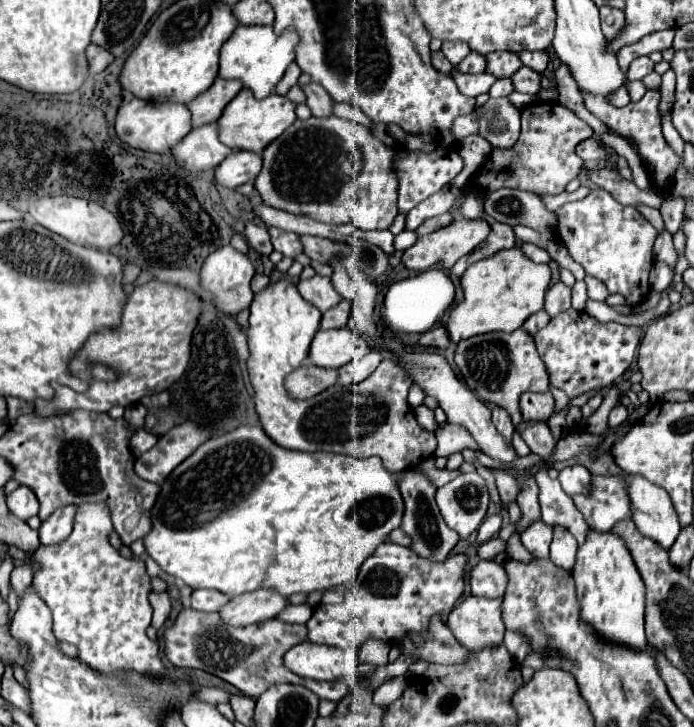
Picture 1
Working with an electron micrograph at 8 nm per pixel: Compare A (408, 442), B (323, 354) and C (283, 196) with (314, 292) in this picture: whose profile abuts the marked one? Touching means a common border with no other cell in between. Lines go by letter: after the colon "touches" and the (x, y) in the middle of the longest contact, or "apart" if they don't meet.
A: touches (307, 300)
B: apart
C: apart

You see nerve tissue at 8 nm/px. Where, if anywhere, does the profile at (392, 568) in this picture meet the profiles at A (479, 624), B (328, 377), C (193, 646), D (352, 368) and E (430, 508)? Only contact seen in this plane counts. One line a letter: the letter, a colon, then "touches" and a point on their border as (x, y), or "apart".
A: touches (451, 610)
B: apart
C: touches (306, 631)
D: apart
E: touches (425, 557)

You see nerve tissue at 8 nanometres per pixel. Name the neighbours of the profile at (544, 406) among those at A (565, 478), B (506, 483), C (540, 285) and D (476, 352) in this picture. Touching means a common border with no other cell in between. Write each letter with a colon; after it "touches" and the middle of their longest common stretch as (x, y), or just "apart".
A: apart
B: apart
C: apart
D: touches (522, 394)

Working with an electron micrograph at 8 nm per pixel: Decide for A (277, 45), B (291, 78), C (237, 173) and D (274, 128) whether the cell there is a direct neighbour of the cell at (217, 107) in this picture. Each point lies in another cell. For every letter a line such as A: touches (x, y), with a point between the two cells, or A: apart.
A: touches (233, 78)
B: apart
C: apart
D: touches (227, 104)

